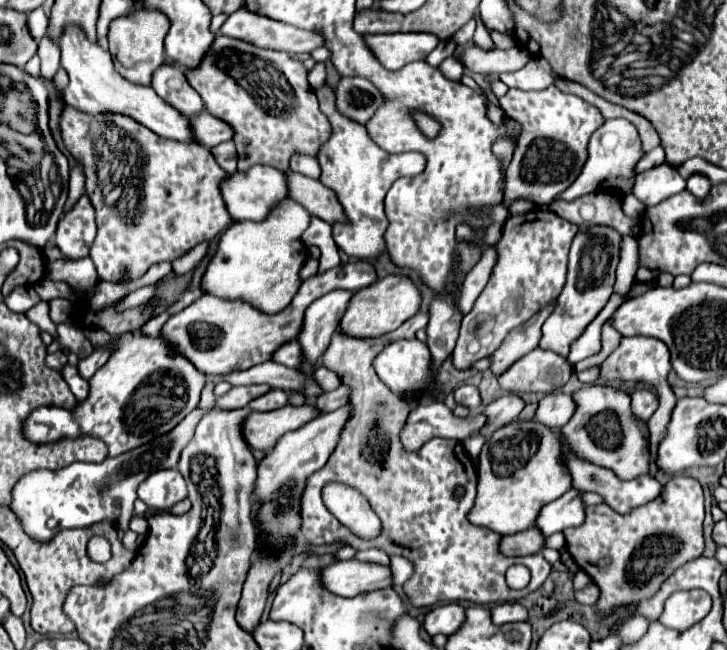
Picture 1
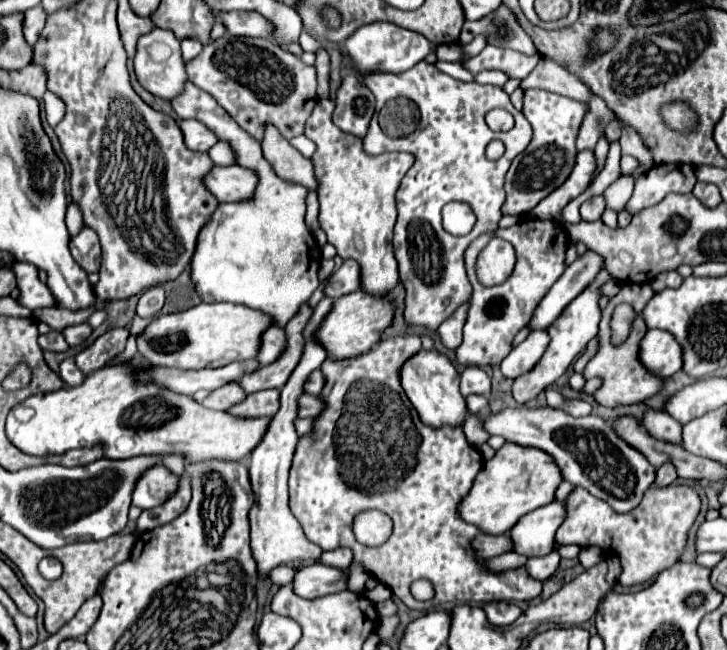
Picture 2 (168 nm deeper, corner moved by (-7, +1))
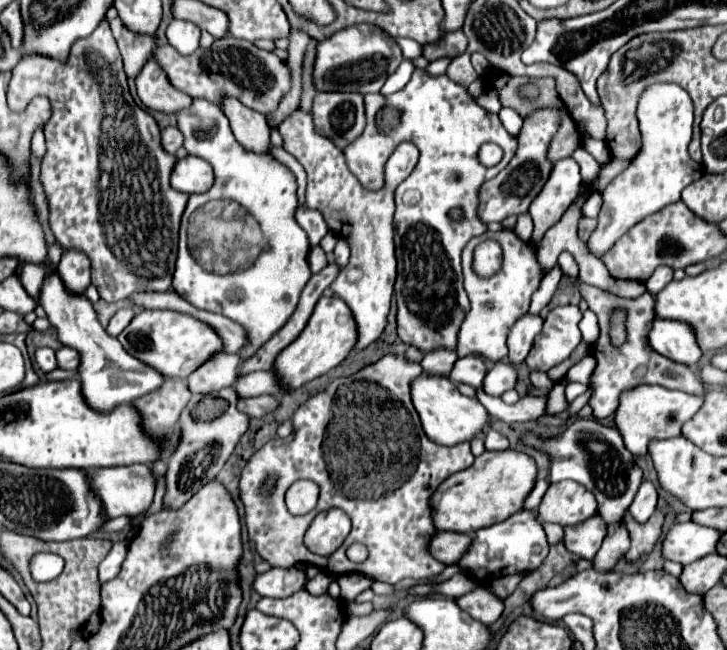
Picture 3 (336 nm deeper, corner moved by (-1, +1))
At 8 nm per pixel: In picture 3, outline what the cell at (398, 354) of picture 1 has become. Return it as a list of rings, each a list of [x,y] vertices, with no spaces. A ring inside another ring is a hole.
[[[428,373],[418,375],[410,385],[410,393],[412,393],[412,403],[420,415],[422,429],[436,443],[456,445],[458,441],[470,441],[478,437],[490,421],[490,415],[482,407],[482,403],[464,397],[456,389],[456,385],[452,385],[444,375],[428,375]]]

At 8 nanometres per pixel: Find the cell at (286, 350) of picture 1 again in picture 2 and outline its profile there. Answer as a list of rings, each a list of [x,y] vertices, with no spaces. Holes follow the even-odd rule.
[[[268,327],[264,329],[264,337],[260,339],[260,355],[256,355],[256,361],[260,365],[268,365],[274,361],[274,357],[280,357],[284,347],[284,331],[280,327]]]

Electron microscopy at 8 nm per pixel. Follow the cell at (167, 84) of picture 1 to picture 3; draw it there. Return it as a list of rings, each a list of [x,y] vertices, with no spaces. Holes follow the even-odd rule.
[[[194,99],[188,109],[176,113],[178,127],[186,137],[186,149],[190,155],[206,159],[214,167],[214,187],[202,195],[190,195],[186,213],[181,219],[179,229],[178,256],[172,287],[174,291],[192,303],[196,309],[210,313],[220,313],[238,321],[248,331],[248,347],[240,353],[242,359],[250,357],[258,347],[262,347],[294,313],[300,293],[308,283],[312,271],[308,267],[310,243],[302,227],[296,223],[294,213],[298,207],[296,199],[296,177],[292,171],[278,163],[270,155],[258,155],[244,149],[232,129],[228,117],[216,105],[210,105],[206,99]],[[228,199],[244,207],[260,225],[264,235],[264,247],[258,259],[240,273],[218,275],[206,271],[190,253],[186,245],[186,227],[188,217],[194,209],[202,207],[206,201]]]

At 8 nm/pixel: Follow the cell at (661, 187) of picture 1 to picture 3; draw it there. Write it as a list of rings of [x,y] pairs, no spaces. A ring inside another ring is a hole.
[[[658,83],[646,89],[638,103],[638,123],[642,133],[642,149],[638,157],[632,159],[630,167],[604,189],[604,205],[598,215],[598,227],[586,243],[588,251],[598,259],[608,253],[614,241],[618,241],[632,225],[650,213],[676,203],[684,187],[704,175],[702,165],[692,161],[688,155],[688,143],[694,127],[694,105],[690,95],[680,85]]]

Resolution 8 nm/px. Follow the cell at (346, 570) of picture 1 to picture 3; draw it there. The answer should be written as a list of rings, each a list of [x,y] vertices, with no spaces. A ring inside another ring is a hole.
[[[290,567],[290,569],[270,569],[268,573],[262,573],[254,581],[254,591],[258,591],[262,597],[290,597],[296,591],[306,589],[308,575],[302,569]]]

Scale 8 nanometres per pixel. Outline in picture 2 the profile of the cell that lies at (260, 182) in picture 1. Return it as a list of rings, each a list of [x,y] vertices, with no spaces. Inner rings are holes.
[[[214,165],[204,177],[204,185],[220,203],[242,201],[254,193],[256,175],[250,169],[242,169],[240,165],[220,167]]]

